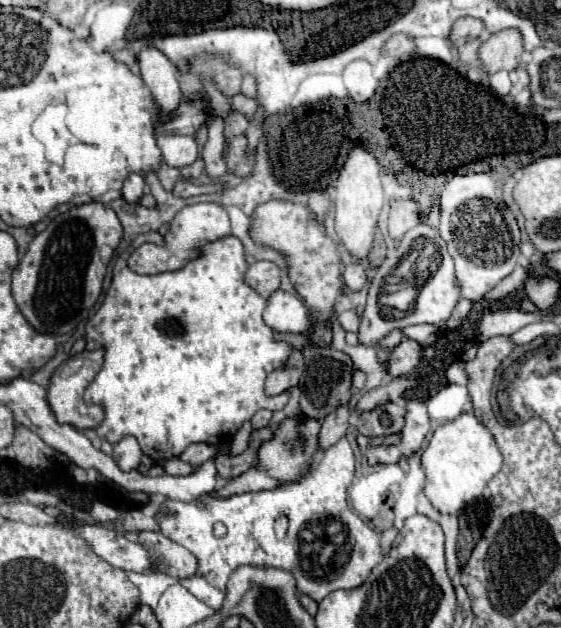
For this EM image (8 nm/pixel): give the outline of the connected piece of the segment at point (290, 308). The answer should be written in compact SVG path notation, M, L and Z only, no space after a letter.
M276 290L268 298L264 322L278 332L308 332L312 326L304 304L284 290Z

